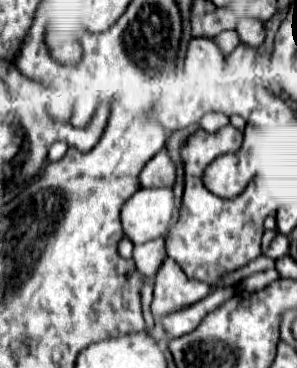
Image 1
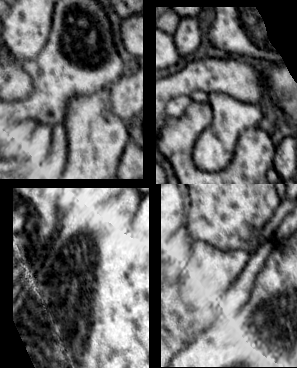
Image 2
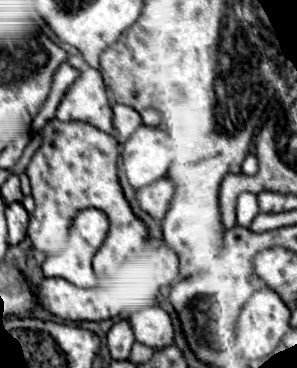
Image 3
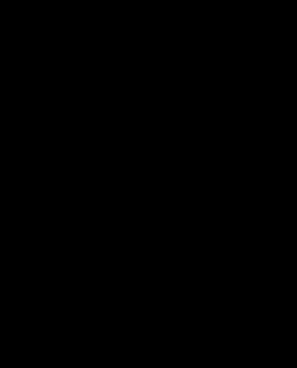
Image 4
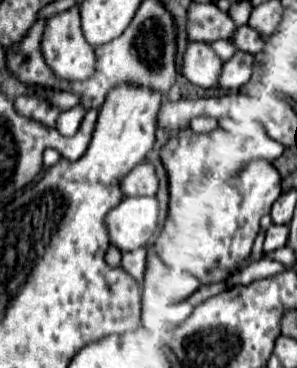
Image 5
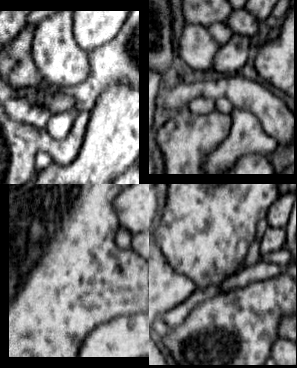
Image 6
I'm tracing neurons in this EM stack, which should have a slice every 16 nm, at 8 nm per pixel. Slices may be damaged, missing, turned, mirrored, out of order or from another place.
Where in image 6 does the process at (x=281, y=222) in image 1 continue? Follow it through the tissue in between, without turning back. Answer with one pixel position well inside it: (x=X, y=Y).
(x=278, y=214)

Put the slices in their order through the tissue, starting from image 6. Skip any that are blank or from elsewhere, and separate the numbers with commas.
6, 5, 3, 2, 1

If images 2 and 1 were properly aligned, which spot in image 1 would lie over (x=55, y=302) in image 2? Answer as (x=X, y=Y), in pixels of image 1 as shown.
(x=9, y=239)

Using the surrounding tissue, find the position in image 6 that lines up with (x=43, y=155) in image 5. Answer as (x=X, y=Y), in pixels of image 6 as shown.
(x=35, y=159)

